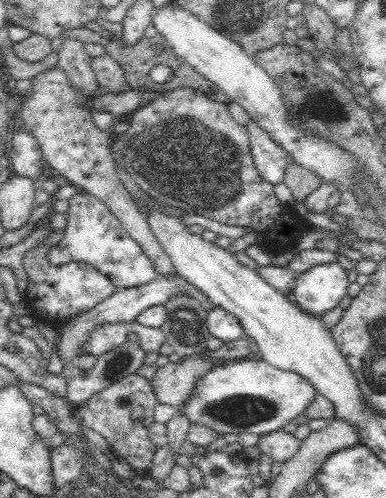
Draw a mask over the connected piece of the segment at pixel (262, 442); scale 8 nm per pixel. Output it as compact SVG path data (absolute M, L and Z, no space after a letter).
M278 428L276 431L258 435L252 448L258 448L261 456L269 457L272 463L283 464L294 456L300 444L301 441L294 433Z

